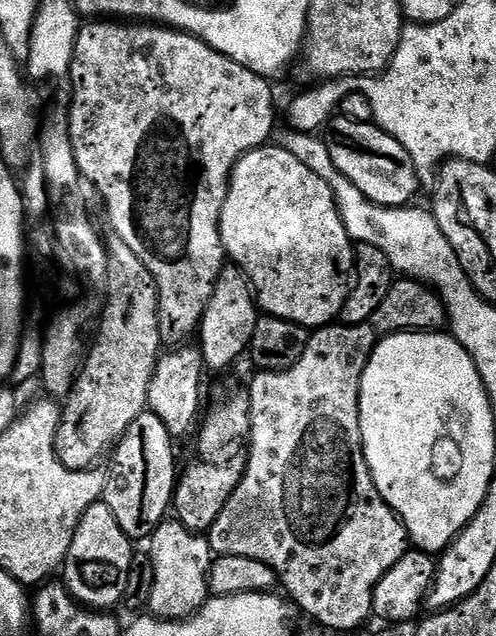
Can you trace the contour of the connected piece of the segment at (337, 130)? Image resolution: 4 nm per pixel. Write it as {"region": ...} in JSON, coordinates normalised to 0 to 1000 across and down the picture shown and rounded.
{"region":[[[681,184],[671,193],[673,208],[661,217],[669,253],[677,266],[685,266],[685,272],[694,272],[726,303],[734,303],[734,310],[768,325],[817,325],[837,318],[835,305],[847,299],[843,274],[823,234],[815,234],[798,215],[752,190],[728,193]]]}

